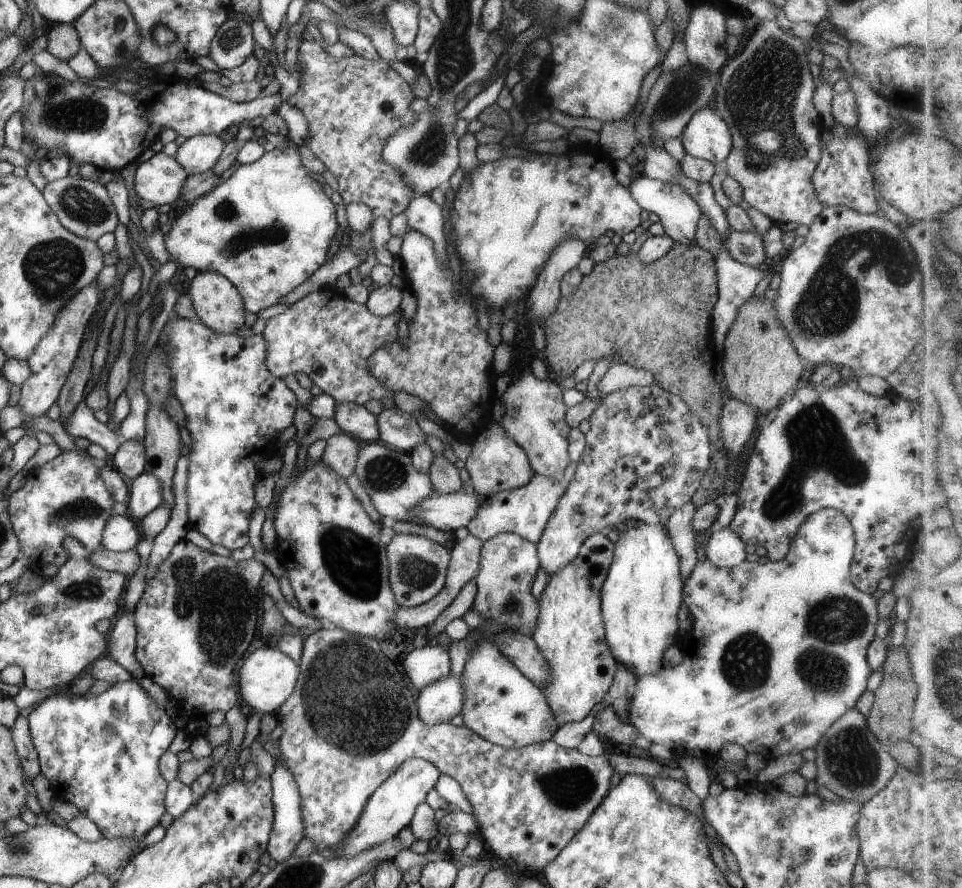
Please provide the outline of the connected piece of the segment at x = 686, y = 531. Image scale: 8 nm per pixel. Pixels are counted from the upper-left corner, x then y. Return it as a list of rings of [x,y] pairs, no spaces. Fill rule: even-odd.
[[[691,501],[686,502],[675,510],[664,524],[680,560],[680,575],[683,581],[698,561],[695,542],[697,532],[691,526],[694,509]]]

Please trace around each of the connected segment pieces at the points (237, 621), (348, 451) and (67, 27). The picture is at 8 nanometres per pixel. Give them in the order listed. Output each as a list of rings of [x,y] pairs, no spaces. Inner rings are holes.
[[[183,538],[173,545],[156,574],[144,585],[132,612],[136,628],[134,657],[145,676],[175,700],[185,716],[191,719],[203,717],[216,710],[226,713],[239,702],[233,670],[255,634],[257,606],[261,602],[262,591],[259,580],[265,570],[261,561],[235,561],[203,550]]]
[[[347,433],[334,434],[326,439],[320,460],[345,479],[354,472],[358,448],[357,442]]]
[[[53,23],[50,28],[45,52],[61,60],[67,60],[78,53],[81,46],[72,23]]]

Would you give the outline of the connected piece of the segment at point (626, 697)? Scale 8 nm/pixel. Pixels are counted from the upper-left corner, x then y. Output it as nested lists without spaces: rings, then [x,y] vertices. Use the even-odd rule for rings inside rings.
[[[617,663],[616,672],[607,689],[607,696],[611,700],[610,706],[618,716],[618,720],[624,723],[629,723],[626,705],[632,699],[635,683],[636,676],[630,673],[626,667]]]

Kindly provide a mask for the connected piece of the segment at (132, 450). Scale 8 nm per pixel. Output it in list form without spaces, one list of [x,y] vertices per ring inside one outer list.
[[[144,438],[141,441],[123,441],[109,458],[111,466],[128,482],[144,471],[145,461]]]

